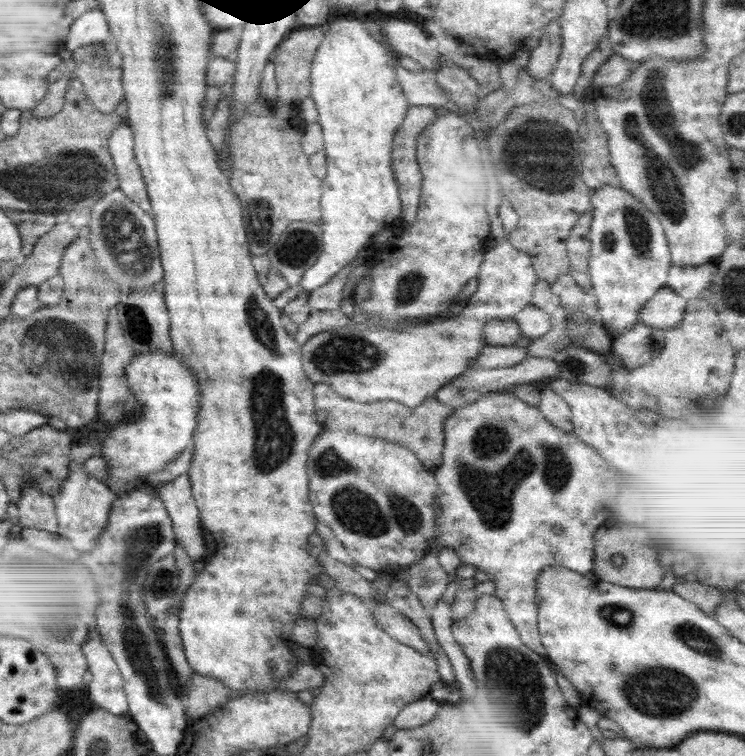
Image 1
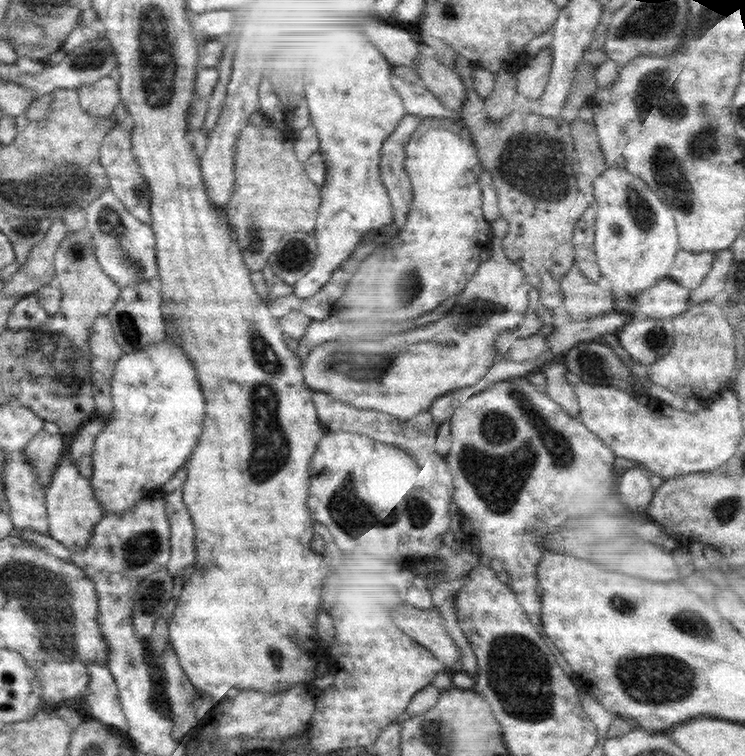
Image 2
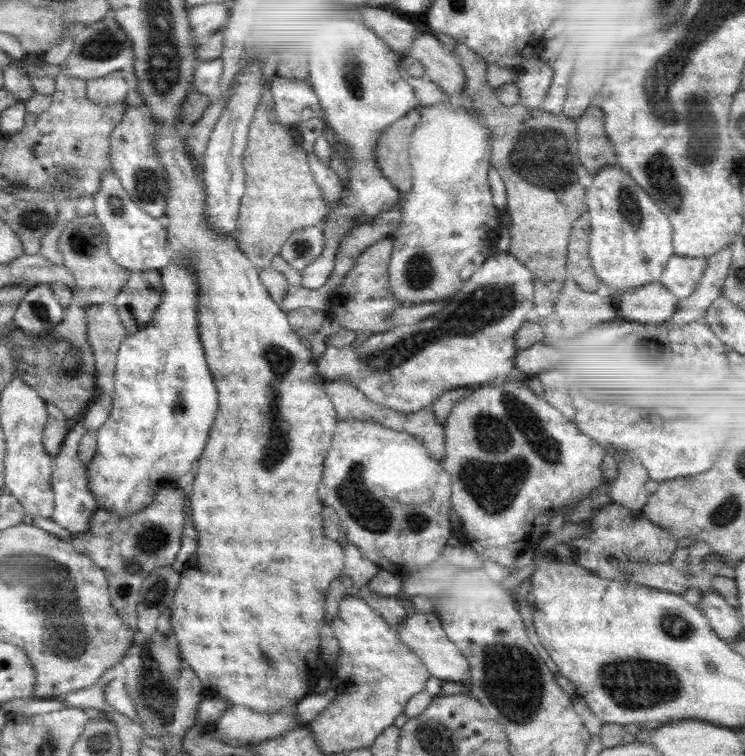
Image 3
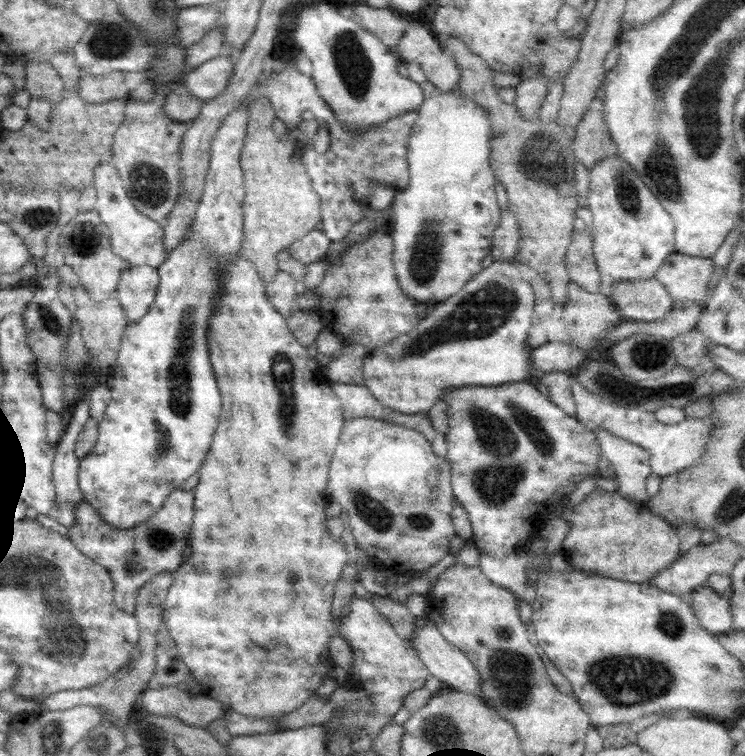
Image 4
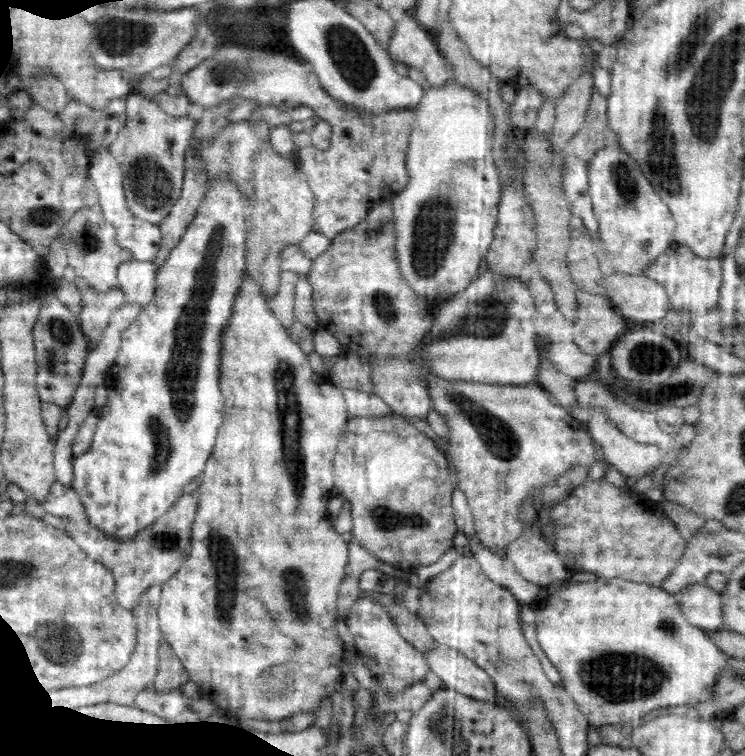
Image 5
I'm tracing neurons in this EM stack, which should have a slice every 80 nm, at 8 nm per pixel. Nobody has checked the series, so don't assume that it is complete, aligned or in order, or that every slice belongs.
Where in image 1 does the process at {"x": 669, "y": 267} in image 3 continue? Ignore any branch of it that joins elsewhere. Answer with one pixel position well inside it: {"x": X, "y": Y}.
{"x": 692, "y": 282}

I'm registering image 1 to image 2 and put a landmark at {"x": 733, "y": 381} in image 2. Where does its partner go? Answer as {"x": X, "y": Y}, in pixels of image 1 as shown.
{"x": 727, "y": 390}

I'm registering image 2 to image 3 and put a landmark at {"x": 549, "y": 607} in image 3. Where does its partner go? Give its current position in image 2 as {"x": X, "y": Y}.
{"x": 555, "y": 598}

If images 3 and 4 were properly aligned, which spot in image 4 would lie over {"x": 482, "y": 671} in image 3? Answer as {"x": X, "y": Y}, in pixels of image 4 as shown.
{"x": 482, "y": 671}

